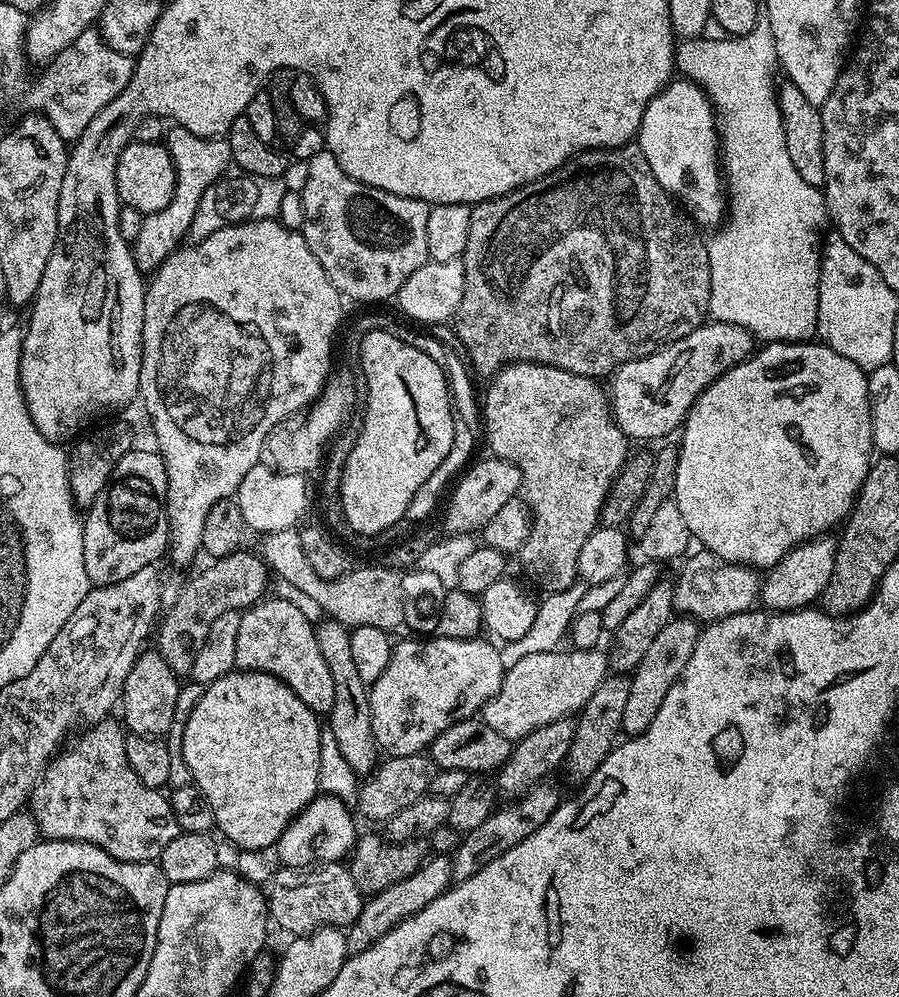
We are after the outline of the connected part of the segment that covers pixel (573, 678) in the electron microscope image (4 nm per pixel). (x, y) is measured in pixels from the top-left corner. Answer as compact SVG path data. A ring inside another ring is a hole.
M594 648L564 651L526 654L526 658L518 658L514 666L506 669L502 686L498 686L494 698L487 700L482 709L482 718L490 730L498 730L502 738L515 742L538 730L538 726L579 713L586 702L590 702L590 694L594 694L609 675L607 655Z

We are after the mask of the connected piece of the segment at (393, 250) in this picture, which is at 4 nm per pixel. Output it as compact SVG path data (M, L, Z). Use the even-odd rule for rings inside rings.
M327 150L314 154L306 168L304 188L299 189L304 211L302 231L314 258L322 262L322 270L341 297L391 301L402 282L429 261L426 218L430 205L350 178L338 166L338 158Z

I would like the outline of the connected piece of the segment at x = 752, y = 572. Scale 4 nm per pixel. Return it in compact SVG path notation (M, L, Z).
M707 550L696 551L700 552L693 551L683 561L684 569L680 577L674 580L672 593L677 613L687 614L700 622L711 622L749 611L757 603L762 583L761 573L757 569L747 564L730 564L727 560L719 560Z

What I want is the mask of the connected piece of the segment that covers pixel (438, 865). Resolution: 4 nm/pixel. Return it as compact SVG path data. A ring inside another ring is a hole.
M444 854L429 855L428 861L414 874L410 874L410 878L402 878L402 882L394 882L394 886L386 886L386 890L375 892L373 896L365 899L358 918L346 932L349 953L355 954L366 950L374 942L378 942L378 938L390 934L390 930L394 930L394 926L398 926L406 918L418 914L418 910L430 906L430 902L434 902L434 898L438 898L452 887L454 879L451 859L447 855L445 857L440 855Z

